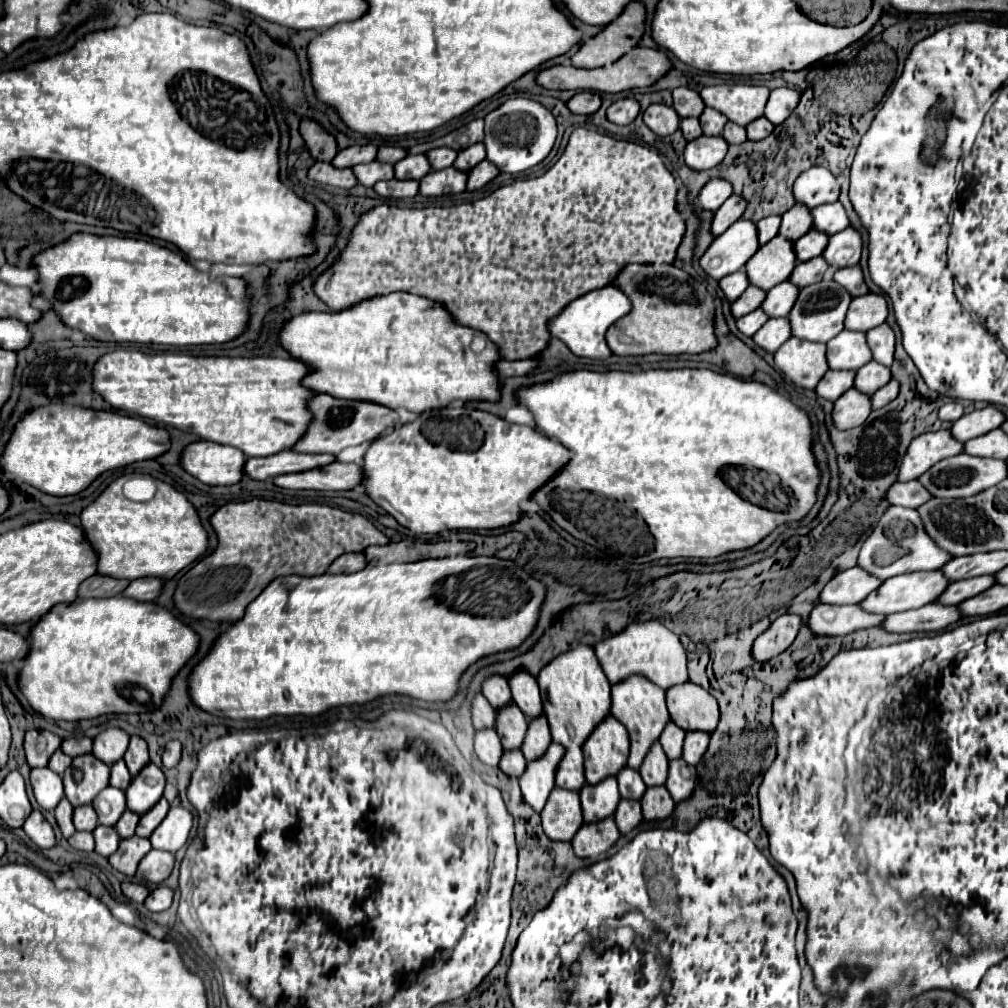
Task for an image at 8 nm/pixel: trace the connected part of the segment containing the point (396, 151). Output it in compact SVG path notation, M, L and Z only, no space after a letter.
M385 145L385 147L381 147L381 149L379 149L377 159L379 159L379 161L389 161L389 163L393 163L393 165L395 165L395 163L397 163L397 161L401 161L405 155L407 155L407 149Z

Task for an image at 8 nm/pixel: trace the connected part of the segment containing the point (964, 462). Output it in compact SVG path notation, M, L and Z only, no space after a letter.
M955 455L949 459L939 461L931 467L925 475L919 477L919 481L935 495L935 497L971 497L973 493L981 493L983 489L989 489L997 485L999 481L1007 479L1007 461L1001 459L985 459L975 455Z

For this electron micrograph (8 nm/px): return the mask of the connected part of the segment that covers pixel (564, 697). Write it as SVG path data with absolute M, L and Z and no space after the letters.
M579 645L555 661L551 661L537 677L543 703L545 717L551 725L553 741L559 741L567 749L567 745L583 745L587 735L595 731L595 725L605 721L611 715L611 683L603 677L603 669L599 669L599 661L591 647Z

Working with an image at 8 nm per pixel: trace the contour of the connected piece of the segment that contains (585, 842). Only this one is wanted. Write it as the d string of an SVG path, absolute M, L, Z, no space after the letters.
M605 819L599 823L583 825L577 835L573 837L571 845L575 849L575 855L581 859L587 857L599 857L605 851L609 851L619 841L619 829L613 819Z

